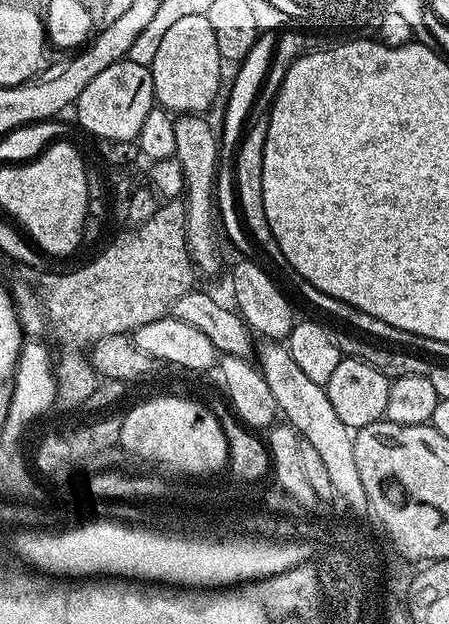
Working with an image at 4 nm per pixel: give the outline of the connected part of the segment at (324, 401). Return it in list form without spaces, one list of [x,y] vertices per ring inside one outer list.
[[[271,341],[261,344],[264,345],[261,347],[259,345],[256,350],[256,364],[272,391],[279,413],[299,433],[301,439],[312,444],[319,453],[339,500],[341,498],[352,511],[358,514],[367,513],[368,499],[362,487],[362,478],[358,475],[357,462],[354,460],[353,433],[335,413],[327,389],[306,377],[283,343]]]

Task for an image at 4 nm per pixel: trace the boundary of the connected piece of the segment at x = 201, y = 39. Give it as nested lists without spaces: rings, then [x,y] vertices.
[[[186,14],[186,18],[174,22],[166,30],[158,45],[158,54],[150,66],[152,81],[156,91],[155,103],[172,114],[204,114],[217,103],[220,92],[220,67],[218,41],[214,39],[214,29],[206,14]]]

